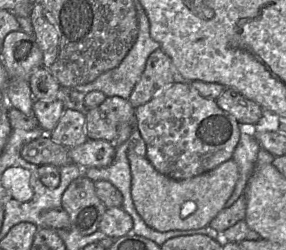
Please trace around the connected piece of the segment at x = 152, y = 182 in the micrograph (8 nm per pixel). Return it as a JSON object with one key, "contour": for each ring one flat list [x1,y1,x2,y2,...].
{"contour":[[129,151,128,159,134,206,144,222,160,232,209,226,215,216,226,208,239,177,238,166,232,159,208,172,184,180,175,180,159,173,147,157,140,156,134,151]]}

